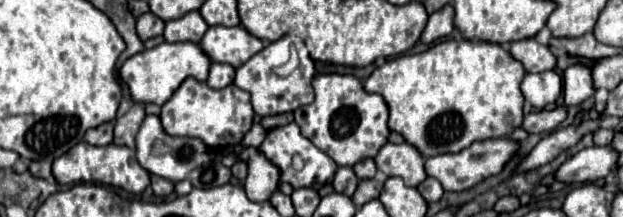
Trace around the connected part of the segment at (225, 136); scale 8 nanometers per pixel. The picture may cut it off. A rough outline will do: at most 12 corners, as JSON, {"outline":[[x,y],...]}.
{"outline":[[186,78],[162,106],[168,136],[240,144],[250,94]]}

